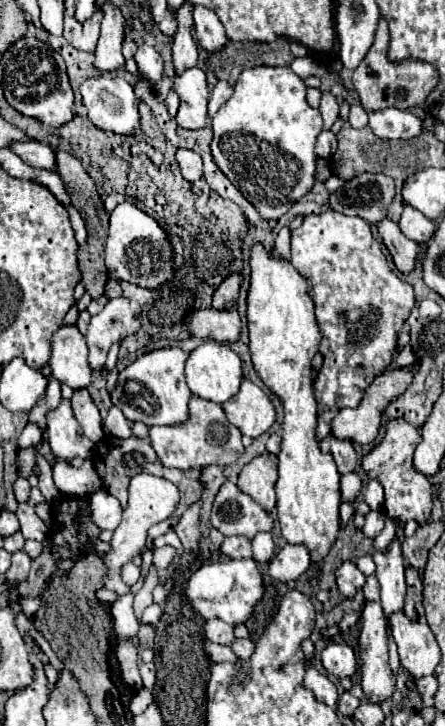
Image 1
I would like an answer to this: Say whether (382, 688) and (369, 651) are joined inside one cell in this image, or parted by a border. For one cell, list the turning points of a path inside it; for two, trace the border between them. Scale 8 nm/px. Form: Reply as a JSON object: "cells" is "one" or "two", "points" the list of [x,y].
{"cells":"one","points":[[382,669]]}

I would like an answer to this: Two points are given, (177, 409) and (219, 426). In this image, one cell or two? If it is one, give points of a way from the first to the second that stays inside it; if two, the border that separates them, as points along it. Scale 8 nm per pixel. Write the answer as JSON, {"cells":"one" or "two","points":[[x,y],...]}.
{"cells":"two","points":[[149,427],[169,426],[185,422],[187,420],[188,415],[188,404],[190,398],[193,395]]}

